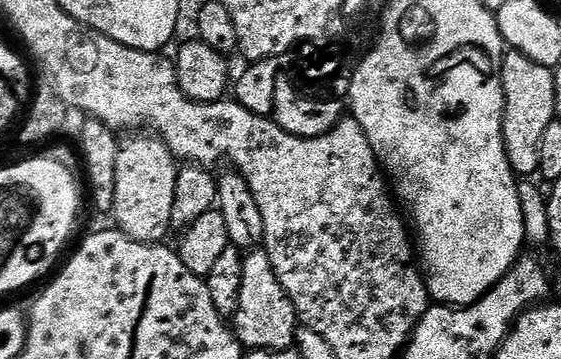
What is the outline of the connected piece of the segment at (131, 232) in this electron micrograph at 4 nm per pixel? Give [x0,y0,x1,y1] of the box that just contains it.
[114,132,179,244]

